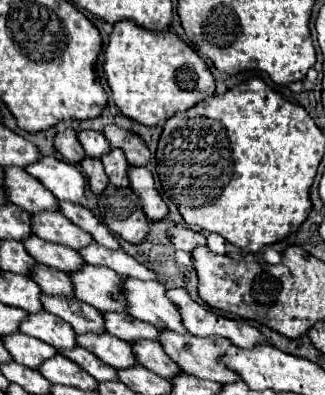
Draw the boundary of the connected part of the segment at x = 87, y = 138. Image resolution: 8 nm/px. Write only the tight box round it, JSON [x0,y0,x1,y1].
[78,130,110,158]

